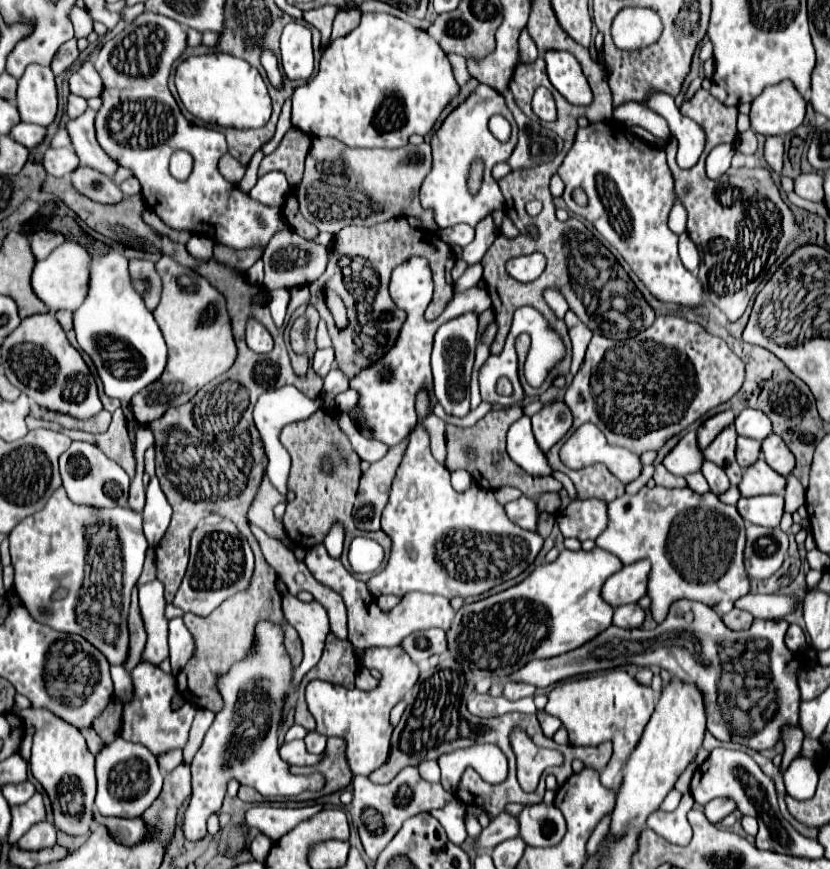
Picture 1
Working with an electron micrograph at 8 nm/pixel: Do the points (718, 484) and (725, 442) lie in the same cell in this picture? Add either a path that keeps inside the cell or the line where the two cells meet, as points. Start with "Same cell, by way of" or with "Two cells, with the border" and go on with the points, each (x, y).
Two cells, with the border (704, 459), (715, 462), (717, 466), (721, 466), (729, 477), (730, 486)

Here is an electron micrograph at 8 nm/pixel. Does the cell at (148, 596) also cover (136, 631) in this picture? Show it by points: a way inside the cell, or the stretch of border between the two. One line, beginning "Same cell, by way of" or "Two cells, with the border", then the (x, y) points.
Two cells, with the border (138, 588), (139, 610), (146, 632), (146, 644), (143, 653), (140, 657), (140, 663)

